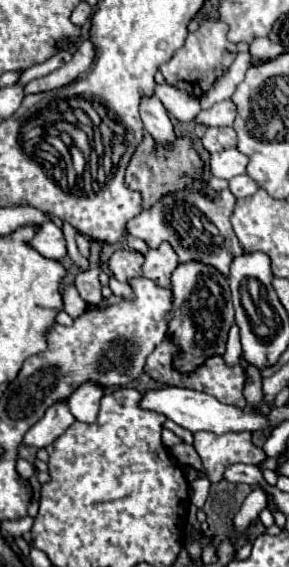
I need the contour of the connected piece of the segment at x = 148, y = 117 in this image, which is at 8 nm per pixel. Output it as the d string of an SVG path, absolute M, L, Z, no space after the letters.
M147 97L141 103L141 121L145 125L145 131L157 141L161 143L165 149L173 149L173 141L175 141L175 131L173 131L173 123L169 119L167 109L163 107L163 103L157 97Z

